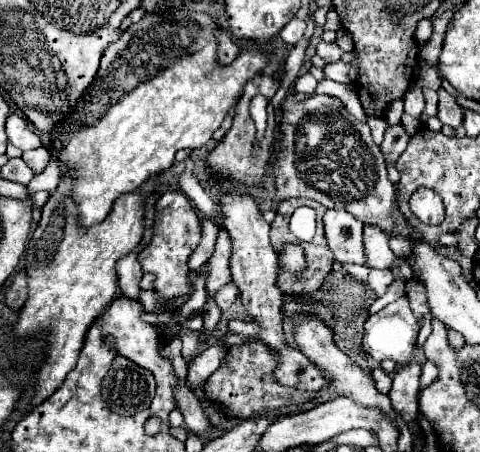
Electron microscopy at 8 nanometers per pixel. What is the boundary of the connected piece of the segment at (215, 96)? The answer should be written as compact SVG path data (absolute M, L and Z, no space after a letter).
M176 10L164 16L144 14L140 22L120 34L118 42L106 48L94 82L78 100L74 112L58 122L50 134L50 148L58 150L64 168L74 166L72 174L78 180L72 190L84 226L102 222L120 194L132 192L148 176L168 170L178 150L204 146L224 118L232 114L246 82L270 62L268 50L242 50L232 64L220 64L216 56L216 32L218 20L206 12Z

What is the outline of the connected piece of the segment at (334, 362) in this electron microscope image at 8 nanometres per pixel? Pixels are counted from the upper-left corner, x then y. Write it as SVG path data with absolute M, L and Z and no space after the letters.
M312 316L308 322L300 324L298 330L296 330L296 342L298 346L302 348L302 352L316 364L320 366L322 370L326 370L326 374L330 376L330 392L332 394L342 394L342 396L348 396L352 400L356 400L358 404L364 404L364 406L376 406L380 408L382 412L394 416L394 410L390 406L390 398L386 394L380 394L376 388L374 388L374 380L370 374L366 374L360 366L354 366L352 360L334 344L334 338L332 338L332 328L328 328L320 318Z

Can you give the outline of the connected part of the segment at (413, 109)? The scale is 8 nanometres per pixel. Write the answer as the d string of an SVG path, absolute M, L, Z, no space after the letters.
M410 86L410 90L406 92L404 98L404 112L418 118L424 110L424 96L422 96L422 88L420 86Z

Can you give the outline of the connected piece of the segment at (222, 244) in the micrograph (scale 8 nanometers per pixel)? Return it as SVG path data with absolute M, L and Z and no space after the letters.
M220 230L216 240L216 250L210 258L210 274L206 280L208 296L214 296L226 282L230 282L230 238Z

